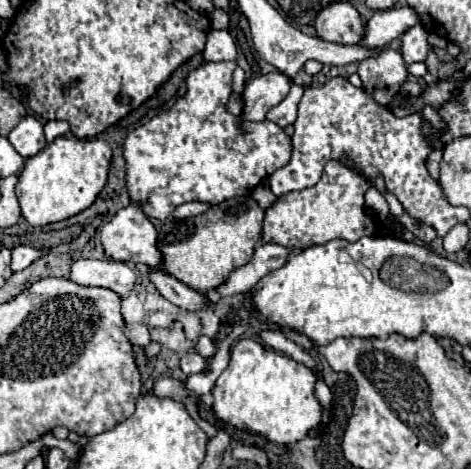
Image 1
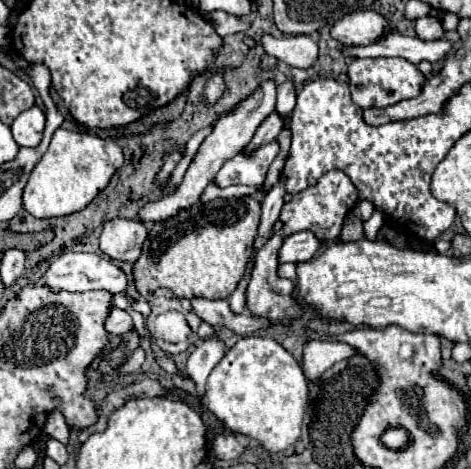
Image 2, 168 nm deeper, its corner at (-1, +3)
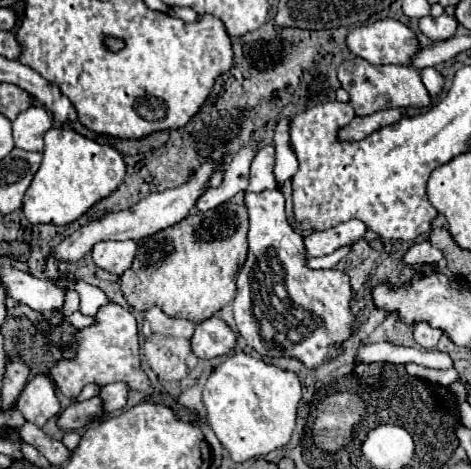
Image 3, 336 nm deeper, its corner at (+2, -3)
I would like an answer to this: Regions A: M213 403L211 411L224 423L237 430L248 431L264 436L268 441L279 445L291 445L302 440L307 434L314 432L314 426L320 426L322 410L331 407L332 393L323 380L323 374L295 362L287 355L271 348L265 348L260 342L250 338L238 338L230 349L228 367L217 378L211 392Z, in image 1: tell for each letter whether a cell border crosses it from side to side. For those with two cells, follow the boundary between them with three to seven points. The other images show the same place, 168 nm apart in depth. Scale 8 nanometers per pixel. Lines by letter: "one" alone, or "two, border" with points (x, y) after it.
A: two, border (315, 372), (313, 395), (322, 409)

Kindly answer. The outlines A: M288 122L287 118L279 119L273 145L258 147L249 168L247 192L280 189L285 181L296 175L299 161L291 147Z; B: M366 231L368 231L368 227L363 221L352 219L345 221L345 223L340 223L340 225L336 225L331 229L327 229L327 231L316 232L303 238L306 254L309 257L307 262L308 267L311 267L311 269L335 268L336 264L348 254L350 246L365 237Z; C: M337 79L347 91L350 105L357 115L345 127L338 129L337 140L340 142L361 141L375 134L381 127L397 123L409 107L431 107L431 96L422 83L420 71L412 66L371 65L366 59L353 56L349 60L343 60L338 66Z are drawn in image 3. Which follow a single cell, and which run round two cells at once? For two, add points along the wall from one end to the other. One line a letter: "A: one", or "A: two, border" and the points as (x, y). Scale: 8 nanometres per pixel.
A: two, border (273, 143), (273, 172), (274, 178), (280, 186)
B: two, border (349, 246), (344, 245), (329, 254), (309, 258)
C: two, border (405, 109), (403, 107), (385, 107), (366, 116), (356, 116)

